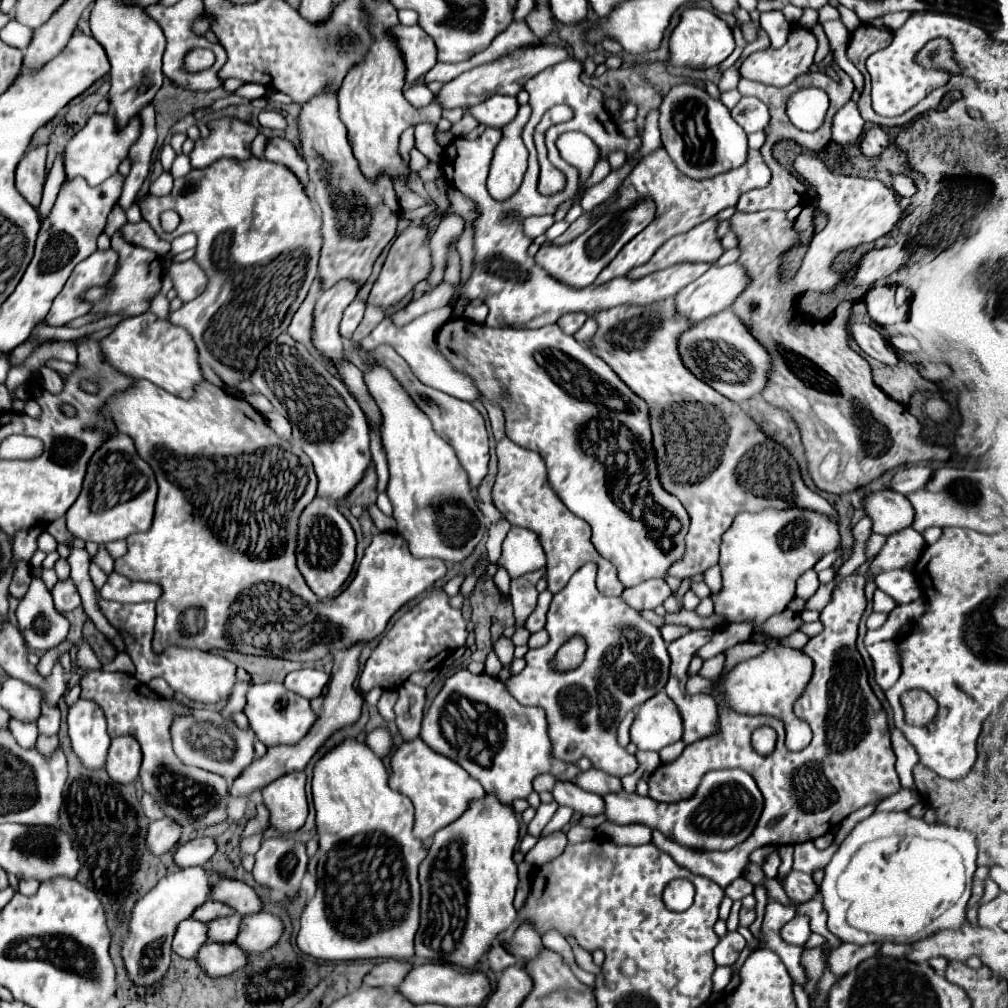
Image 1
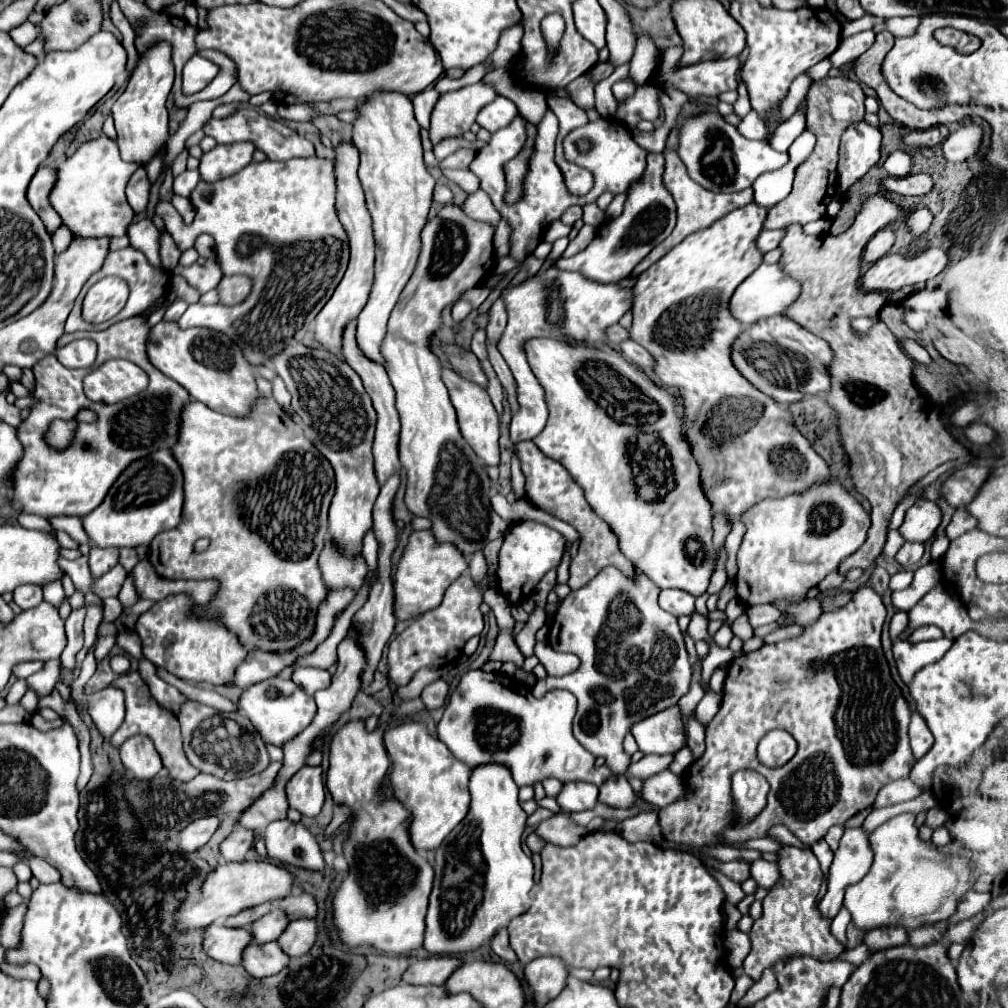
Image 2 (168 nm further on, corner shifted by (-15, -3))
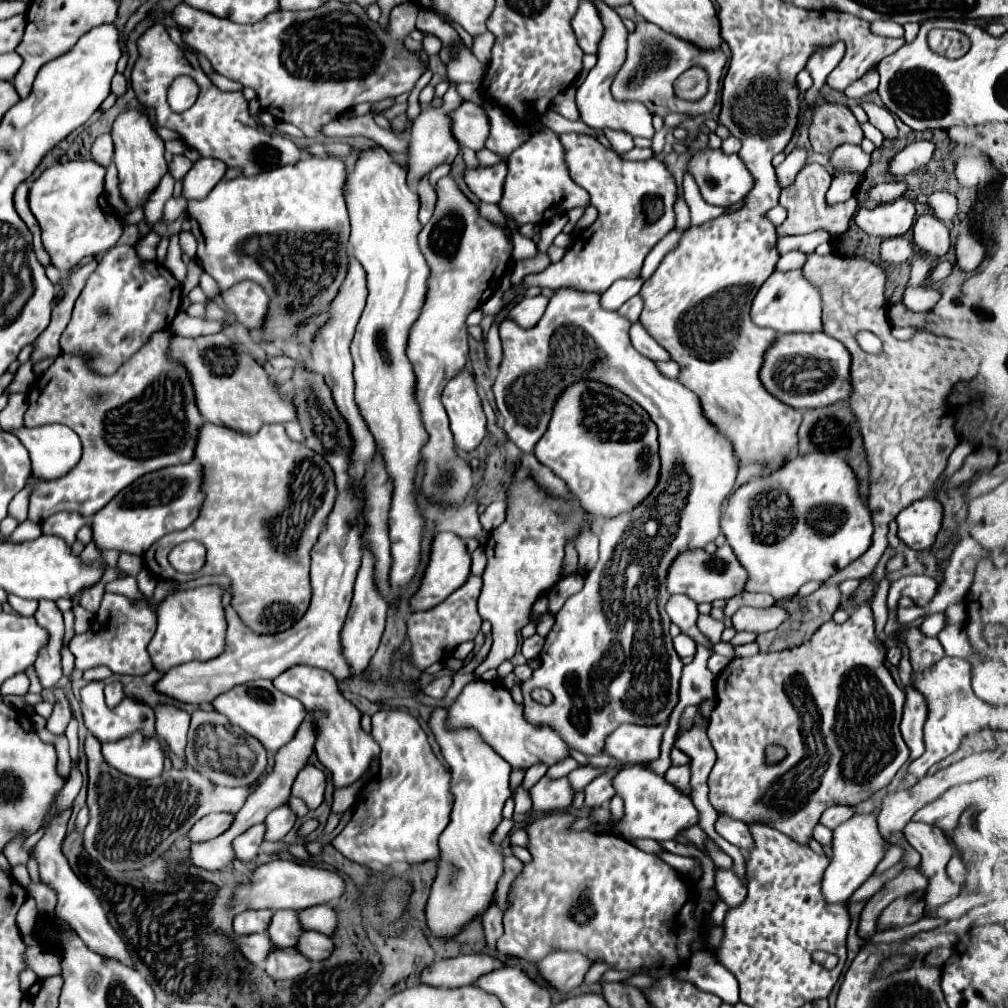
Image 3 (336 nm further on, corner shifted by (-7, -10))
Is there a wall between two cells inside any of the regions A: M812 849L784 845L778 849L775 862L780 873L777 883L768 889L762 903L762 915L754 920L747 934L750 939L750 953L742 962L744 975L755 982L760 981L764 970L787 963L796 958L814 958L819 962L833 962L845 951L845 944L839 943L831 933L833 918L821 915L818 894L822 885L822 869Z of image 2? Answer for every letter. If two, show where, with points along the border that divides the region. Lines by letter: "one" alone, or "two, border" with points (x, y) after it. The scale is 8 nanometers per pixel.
A: one

